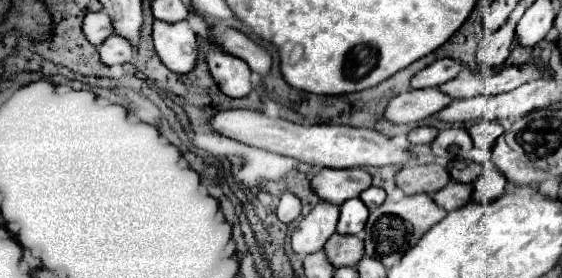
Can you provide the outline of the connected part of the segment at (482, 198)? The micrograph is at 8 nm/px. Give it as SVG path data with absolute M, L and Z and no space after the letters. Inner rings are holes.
M488 167L484 171L484 175L480 175L474 183L474 201L476 203L492 203L496 201L502 193L504 193L504 187L506 187L506 179L504 175L494 169L494 167Z

